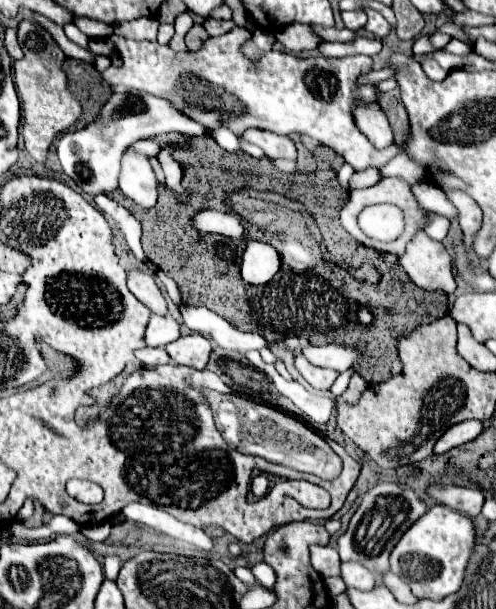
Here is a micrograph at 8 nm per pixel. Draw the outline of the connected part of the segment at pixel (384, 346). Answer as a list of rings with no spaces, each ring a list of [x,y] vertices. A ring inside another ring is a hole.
[[[163,134],[163,136],[155,136],[151,140],[155,140],[163,148],[167,148],[167,146],[173,148],[173,158],[183,168],[183,186],[191,190],[189,206],[185,206],[185,208],[180,206],[175,199],[174,192],[169,190],[165,184],[159,184],[157,204],[151,210],[137,206],[133,200],[125,198],[119,190],[111,198],[115,202],[119,202],[121,206],[125,206],[143,224],[141,242],[143,242],[145,256],[179,284],[189,306],[207,306],[211,312],[229,320],[235,328],[245,330],[245,332],[259,332],[263,338],[267,338],[267,342],[283,340],[283,338],[291,336],[291,332],[293,332],[295,336],[307,338],[311,344],[317,344],[317,346],[319,344],[331,344],[331,342],[353,346],[353,348],[363,352],[363,357],[353,364],[353,368],[355,368],[355,372],[359,372],[365,378],[369,385],[381,382],[381,380],[385,382],[393,374],[401,372],[401,361],[397,354],[397,348],[395,348],[397,340],[401,336],[407,336],[417,326],[439,320],[449,312],[449,300],[447,300],[445,292],[421,290],[405,274],[405,270],[401,268],[399,258],[396,255],[382,253],[381,258],[379,258],[377,250],[371,250],[371,248],[359,244],[351,234],[347,234],[347,230],[339,222],[339,210],[345,206],[349,192],[339,186],[333,170],[317,170],[313,174],[279,172],[279,170],[275,170],[271,158],[267,158],[267,156],[253,158],[253,156],[245,154],[243,150],[241,152],[237,150],[231,154],[231,152],[223,150],[209,134],[199,136],[199,138],[187,138],[181,134]],[[225,200],[228,204],[232,204],[236,213],[249,222],[245,226],[249,228],[251,238],[271,244],[281,254],[281,270],[265,286],[251,286],[251,284],[243,282],[241,272],[239,272],[241,256],[243,256],[243,248],[245,248],[243,242],[221,236],[221,234],[199,234],[191,226],[191,220],[197,212],[227,208]],[[326,250],[329,250],[331,254],[339,254],[337,260],[341,260],[353,268],[357,268],[361,264],[373,264],[375,266],[377,258],[379,258],[379,270],[381,270],[383,278],[377,284],[371,284],[367,280],[357,280],[347,268],[325,258],[325,252],[328,253]],[[357,308],[367,308],[375,316],[373,328],[359,326]]]

